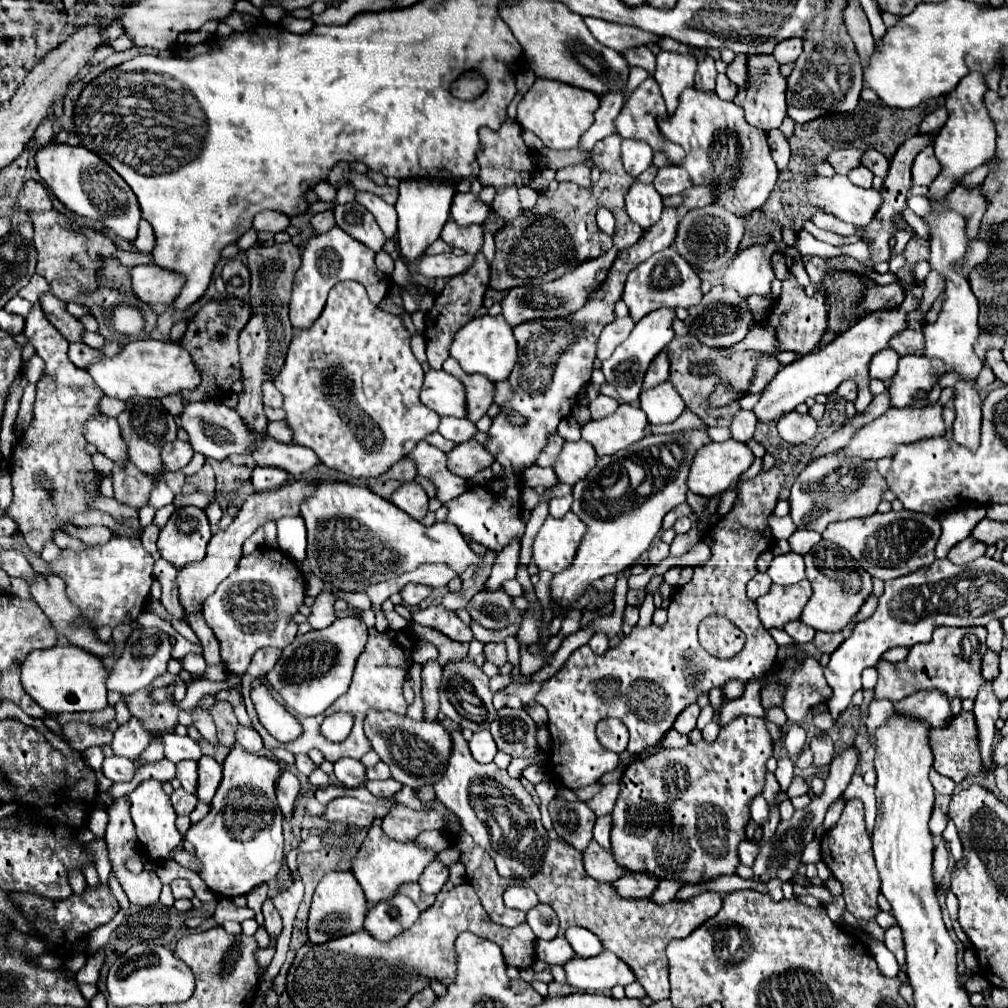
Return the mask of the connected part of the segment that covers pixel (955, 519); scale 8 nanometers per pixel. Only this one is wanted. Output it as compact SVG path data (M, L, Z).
M970 505L962 511L948 511L946 515L942 515L940 525L944 535L936 545L936 559L946 559L948 551L956 543L966 539L972 533L972 529L978 525L978 521L984 519L984 515L986 515L986 509L978 505Z

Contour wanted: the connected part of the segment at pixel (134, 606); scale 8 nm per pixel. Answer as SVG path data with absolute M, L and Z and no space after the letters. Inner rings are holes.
M138 517L120 519L116 525L126 525L136 529L134 535L118 535L112 533L112 537L106 543L90 545L82 551L62 549L60 557L50 561L48 567L54 575L64 579L66 583L66 595L70 603L80 611L80 617L98 631L100 627L118 627L126 621L126 617L138 619L138 615L144 611L148 601L148 587L152 585L152 567L154 559L146 549L142 547L142 527Z

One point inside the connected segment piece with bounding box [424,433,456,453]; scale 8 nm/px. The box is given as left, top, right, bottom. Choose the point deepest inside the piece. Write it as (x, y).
(436, 439)

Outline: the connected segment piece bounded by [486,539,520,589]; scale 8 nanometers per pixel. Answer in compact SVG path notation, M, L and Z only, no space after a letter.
M512 539L502 551L496 553L492 573L490 573L488 581L486 581L486 589L500 589L506 579L516 577L518 553L520 553L520 539Z

